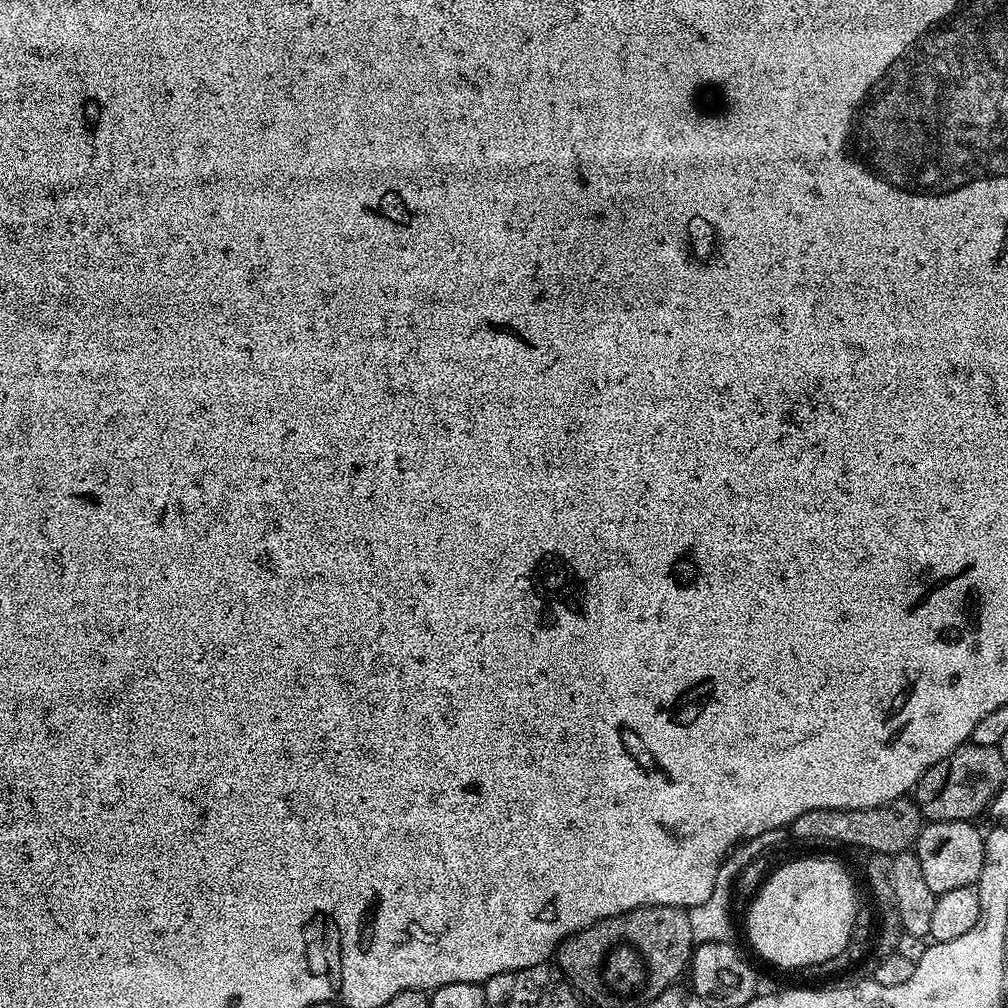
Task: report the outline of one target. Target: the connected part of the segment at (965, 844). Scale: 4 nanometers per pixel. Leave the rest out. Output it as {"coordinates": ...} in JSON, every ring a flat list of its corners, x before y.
{"coordinates":[[934,820,925,823,916,839,914,851,926,886,937,894,958,890,958,886,973,886,982,874,985,833,976,829,971,820]]}

